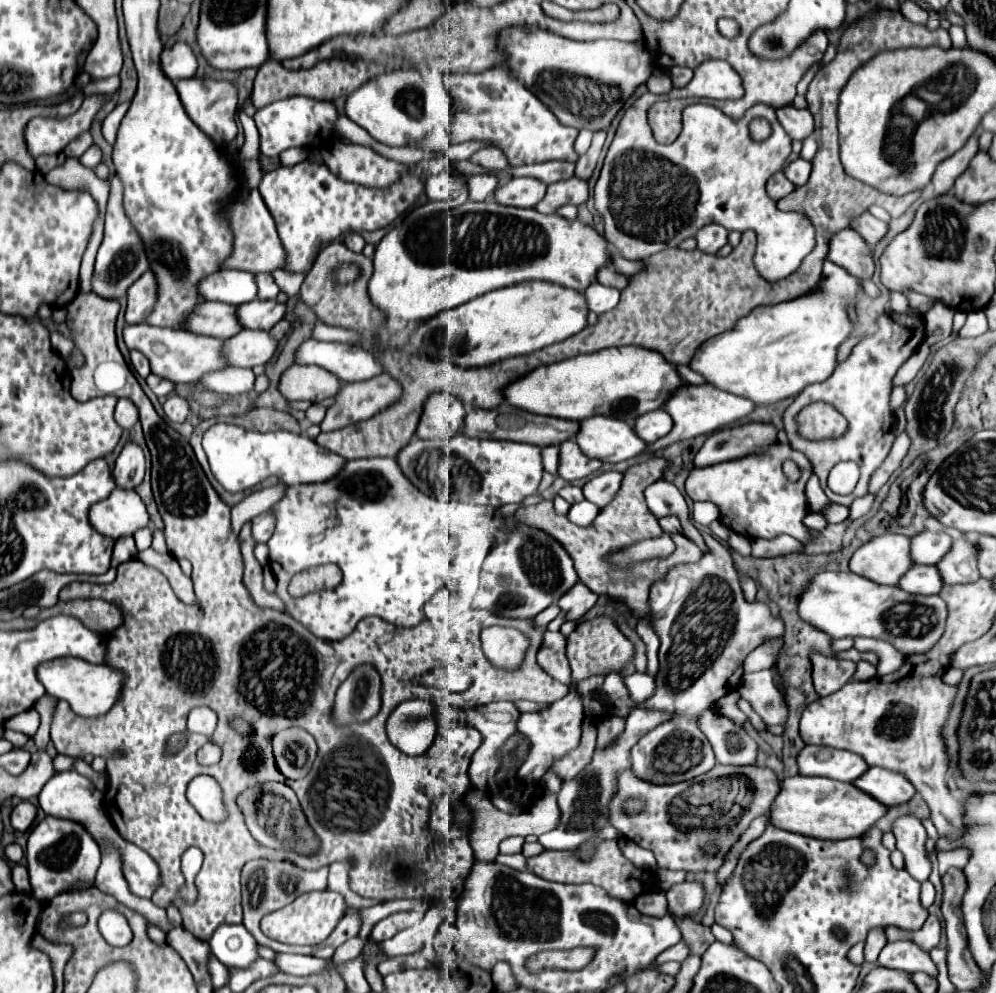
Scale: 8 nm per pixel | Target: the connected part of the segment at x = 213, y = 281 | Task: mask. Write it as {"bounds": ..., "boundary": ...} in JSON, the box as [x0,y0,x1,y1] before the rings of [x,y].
{"bounds":[198,269,256,307],"boundary":[[[222,269],[204,277],[198,291],[208,301],[222,301],[236,307],[256,299],[256,281],[252,273]]]}

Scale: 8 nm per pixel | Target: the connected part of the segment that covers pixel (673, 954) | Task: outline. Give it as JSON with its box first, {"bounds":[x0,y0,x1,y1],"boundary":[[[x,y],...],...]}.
{"bounds":[654,941,688,965],"boundary":[[[680,941],[680,943],[668,947],[666,951],[662,951],[662,955],[654,963],[660,965],[660,963],[666,963],[666,961],[684,961],[686,957],[688,957],[688,945],[684,941]]]}

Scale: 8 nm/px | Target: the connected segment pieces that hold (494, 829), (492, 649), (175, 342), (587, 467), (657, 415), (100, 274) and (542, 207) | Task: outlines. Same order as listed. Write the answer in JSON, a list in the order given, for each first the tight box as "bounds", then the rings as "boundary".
[{"bounds":[466,791,560,863],"boundary":[[[470,791],[468,797],[466,797],[468,805],[474,807],[476,811],[476,819],[474,819],[474,829],[470,833],[470,845],[474,849],[474,857],[484,861],[484,863],[490,863],[496,859],[498,855],[498,845],[500,841],[504,841],[506,837],[528,837],[528,835],[536,835],[540,837],[542,833],[546,831],[552,831],[556,825],[558,825],[558,819],[560,819],[560,809],[558,809],[558,803],[556,803],[556,795],[554,793],[544,793],[528,811],[520,813],[520,815],[508,815],[504,811],[498,811],[486,793],[482,791]]]},{"bounds":[482,627,528,669],"boundary":[[[488,627],[482,631],[482,649],[486,657],[502,669],[516,669],[528,649],[528,639],[508,627]]]},{"bounds":[124,323,224,383],"boundary":[[[148,323],[140,325],[126,325],[124,327],[124,343],[128,349],[138,349],[150,361],[152,373],[174,383],[194,383],[204,373],[224,369],[222,357],[222,341],[212,339],[206,335],[194,335],[182,329],[168,329],[168,327],[152,327]]]},{"bounds":[558,441,602,481],"boundary":[[[564,441],[560,445],[560,467],[558,467],[558,475],[566,481],[576,481],[576,479],[584,479],[588,475],[592,475],[594,471],[598,471],[602,467],[602,463],[598,459],[590,459],[584,453],[580,453],[580,449],[576,447],[574,441]]]},{"bounds":[632,409,672,445],"boundary":[[[664,409],[648,411],[648,415],[640,415],[640,419],[634,421],[632,429],[640,439],[644,439],[646,445],[652,445],[672,429],[672,419]]]},{"bounds":[92,175,150,299],"boundary":[[[116,175],[110,181],[110,199],[108,199],[108,211],[106,211],[106,229],[104,229],[104,241],[98,249],[96,257],[96,269],[92,277],[92,291],[98,293],[104,299],[118,299],[126,293],[126,289],[144,273],[148,271],[150,263],[144,255],[144,245],[140,243],[140,235],[136,229],[132,229],[130,219],[124,215],[122,205],[122,191],[124,185]]]},{"bounds":[536,177,588,213],"boundary":[[[570,177],[566,181],[558,181],[548,185],[546,197],[536,205],[536,211],[540,213],[554,213],[558,207],[570,203],[570,205],[582,205],[588,201],[588,181],[580,177]]]}]

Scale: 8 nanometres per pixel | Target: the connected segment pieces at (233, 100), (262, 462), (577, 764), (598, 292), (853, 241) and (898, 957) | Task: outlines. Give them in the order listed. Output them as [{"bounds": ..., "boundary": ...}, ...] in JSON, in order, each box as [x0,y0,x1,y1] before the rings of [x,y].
[{"bounds":[176,79,238,145],"boundary":[[[180,79],[176,83],[176,91],[180,95],[180,101],[188,113],[188,117],[210,137],[214,143],[226,145],[230,143],[238,129],[234,123],[234,113],[238,109],[238,95],[236,87],[228,81],[212,81],[212,79]]]},{"bounds":[202,425,346,493],"boundary":[[[212,425],[204,433],[202,447],[208,455],[212,475],[230,493],[252,489],[272,475],[276,475],[286,485],[322,483],[324,479],[336,475],[336,471],[340,471],[340,467],[346,463],[340,455],[320,447],[310,437],[290,431],[258,433],[246,431],[236,425]]]},{"bounds":[552,727,596,779],"boundary":[[[588,727],[582,731],[582,741],[578,745],[578,749],[574,749],[572,753],[568,753],[566,757],[558,759],[552,769],[562,777],[562,779],[572,779],[576,777],[592,759],[596,747],[596,727]]]},{"bounds":[584,281,620,315],"boundary":[[[598,281],[592,283],[592,287],[588,287],[584,293],[588,299],[590,311],[594,311],[598,315],[614,309],[620,300],[620,291],[610,289],[610,287],[602,287]]]},{"bounds":[828,229,874,279],"boundary":[[[844,229],[838,231],[828,245],[828,261],[844,267],[850,275],[858,279],[870,279],[874,273],[874,259],[872,249],[866,245],[866,241],[854,231]]]},{"bounds":[878,941,938,977],"boundary":[[[912,941],[888,943],[878,957],[878,965],[888,967],[888,969],[900,969],[906,973],[924,971],[924,973],[938,977],[938,969],[934,961],[930,959],[930,955]]]}]

